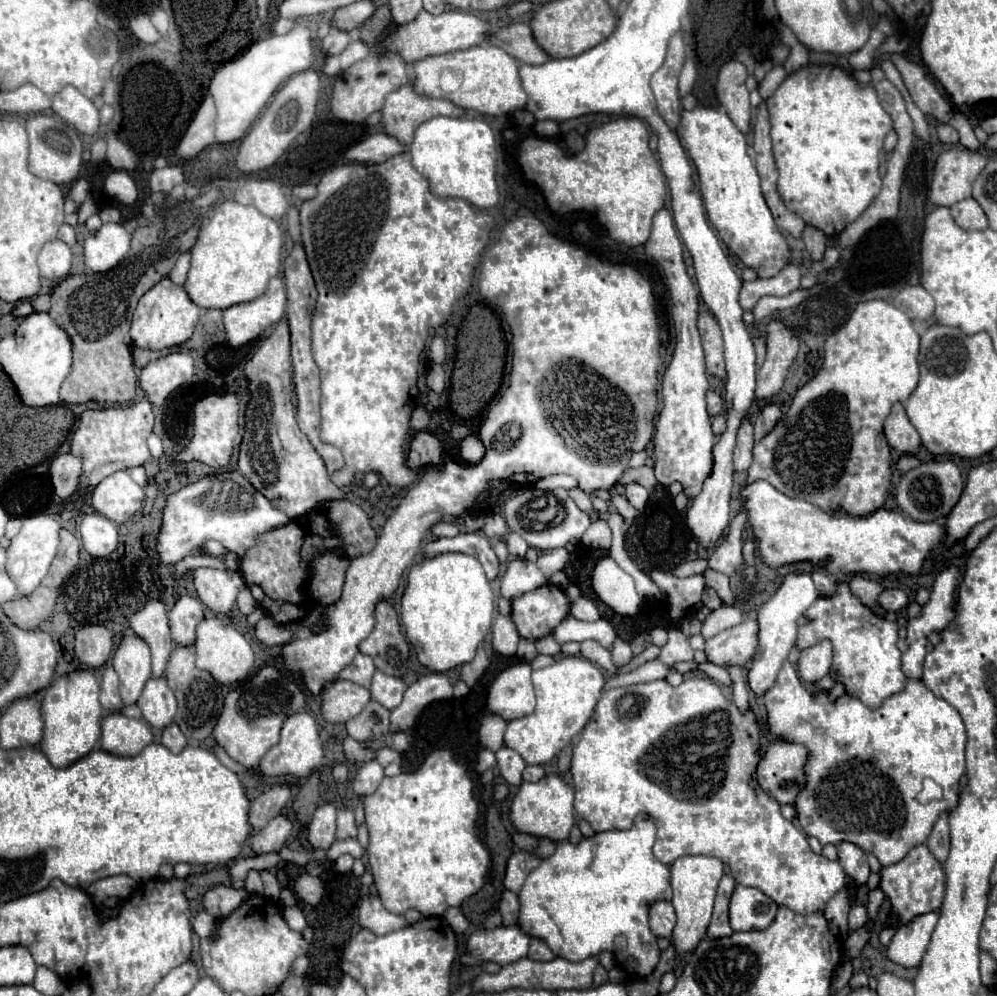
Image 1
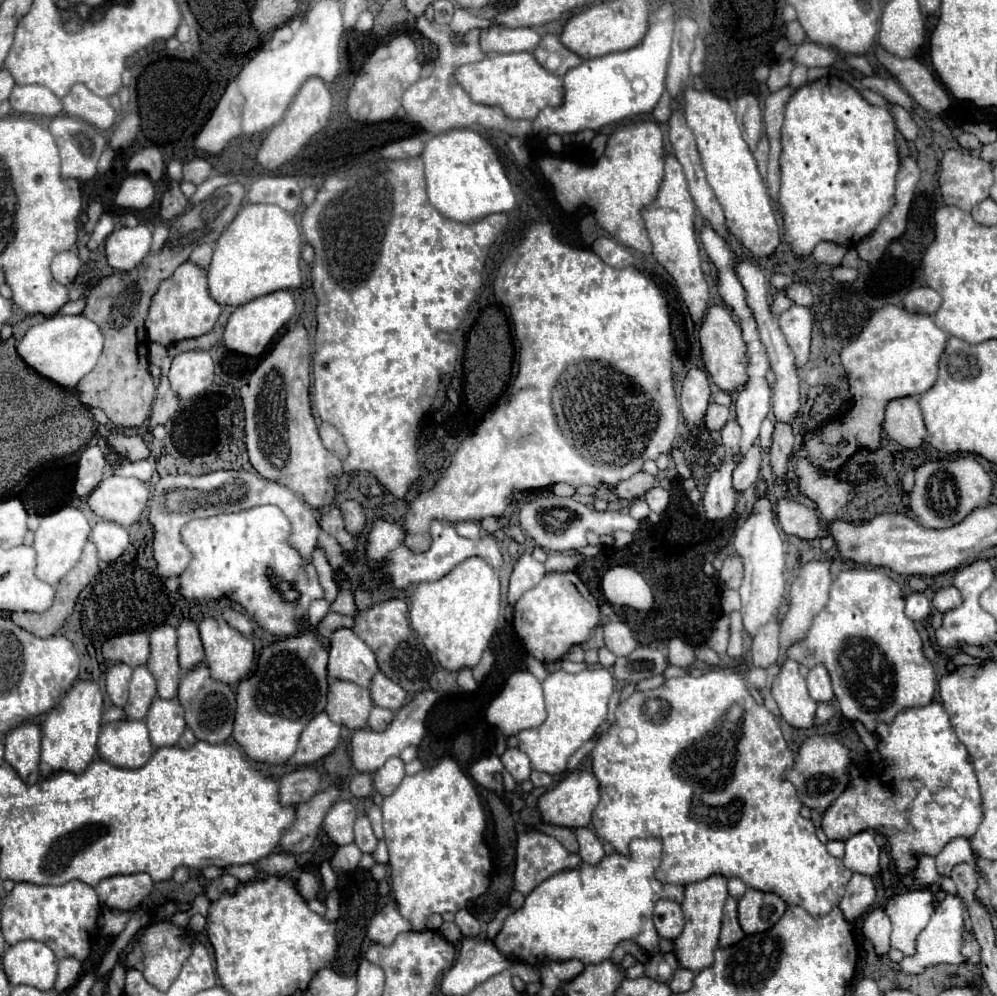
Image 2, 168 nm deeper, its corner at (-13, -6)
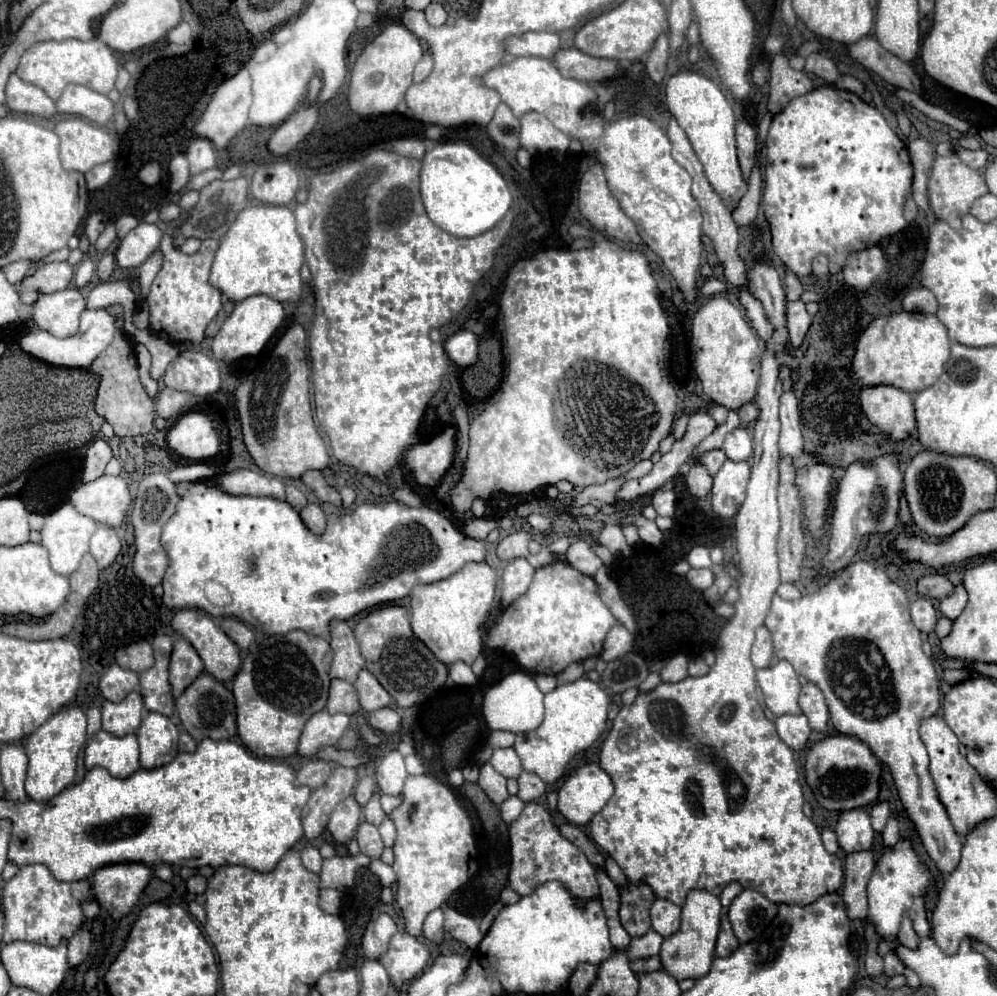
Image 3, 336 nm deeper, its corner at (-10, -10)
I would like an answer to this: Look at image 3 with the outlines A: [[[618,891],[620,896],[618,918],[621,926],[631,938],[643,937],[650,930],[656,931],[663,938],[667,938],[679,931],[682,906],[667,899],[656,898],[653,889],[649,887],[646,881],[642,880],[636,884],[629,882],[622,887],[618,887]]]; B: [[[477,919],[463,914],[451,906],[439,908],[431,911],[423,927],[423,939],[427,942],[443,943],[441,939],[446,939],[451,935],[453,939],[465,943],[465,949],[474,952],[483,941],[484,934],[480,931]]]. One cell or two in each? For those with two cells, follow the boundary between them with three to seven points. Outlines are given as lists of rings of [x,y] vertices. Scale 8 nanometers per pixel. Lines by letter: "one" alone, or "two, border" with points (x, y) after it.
A: two, border (656, 898), (649, 910), (651, 929)
B: two, border (443, 908), (443, 931), (445, 935)

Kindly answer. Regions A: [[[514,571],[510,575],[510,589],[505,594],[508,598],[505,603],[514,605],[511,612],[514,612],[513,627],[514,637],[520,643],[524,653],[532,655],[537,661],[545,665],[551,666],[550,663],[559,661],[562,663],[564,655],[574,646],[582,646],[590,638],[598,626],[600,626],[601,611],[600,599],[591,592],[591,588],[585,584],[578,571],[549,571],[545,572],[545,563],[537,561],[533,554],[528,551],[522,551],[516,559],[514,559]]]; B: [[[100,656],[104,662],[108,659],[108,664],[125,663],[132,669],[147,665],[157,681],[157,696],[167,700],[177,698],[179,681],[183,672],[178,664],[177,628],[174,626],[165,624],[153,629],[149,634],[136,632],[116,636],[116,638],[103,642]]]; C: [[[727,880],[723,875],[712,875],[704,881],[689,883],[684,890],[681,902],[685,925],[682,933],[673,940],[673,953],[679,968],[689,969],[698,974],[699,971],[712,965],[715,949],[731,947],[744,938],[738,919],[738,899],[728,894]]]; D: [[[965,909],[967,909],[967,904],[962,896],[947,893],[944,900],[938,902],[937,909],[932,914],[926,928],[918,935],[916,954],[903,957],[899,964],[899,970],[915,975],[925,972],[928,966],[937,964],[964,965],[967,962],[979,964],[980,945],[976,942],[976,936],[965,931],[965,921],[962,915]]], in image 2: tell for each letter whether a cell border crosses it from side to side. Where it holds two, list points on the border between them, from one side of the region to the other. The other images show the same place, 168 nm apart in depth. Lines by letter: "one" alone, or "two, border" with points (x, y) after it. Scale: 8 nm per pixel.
A: two, border (545, 572), (539, 581), (514, 605)
B: two, border (149, 634), (150, 653), (147, 664)
C: two, border (729, 896), (725, 899), (722, 910), (718, 936), (719, 945)
D: two, border (965, 931), (962, 935), (964, 943), (960, 952), (967, 961)

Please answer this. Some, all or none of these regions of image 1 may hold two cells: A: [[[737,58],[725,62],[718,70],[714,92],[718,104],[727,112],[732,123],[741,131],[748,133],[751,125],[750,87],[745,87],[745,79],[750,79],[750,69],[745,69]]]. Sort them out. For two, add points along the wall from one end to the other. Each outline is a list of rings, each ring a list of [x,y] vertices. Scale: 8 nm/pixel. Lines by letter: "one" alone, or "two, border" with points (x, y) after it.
A: one

